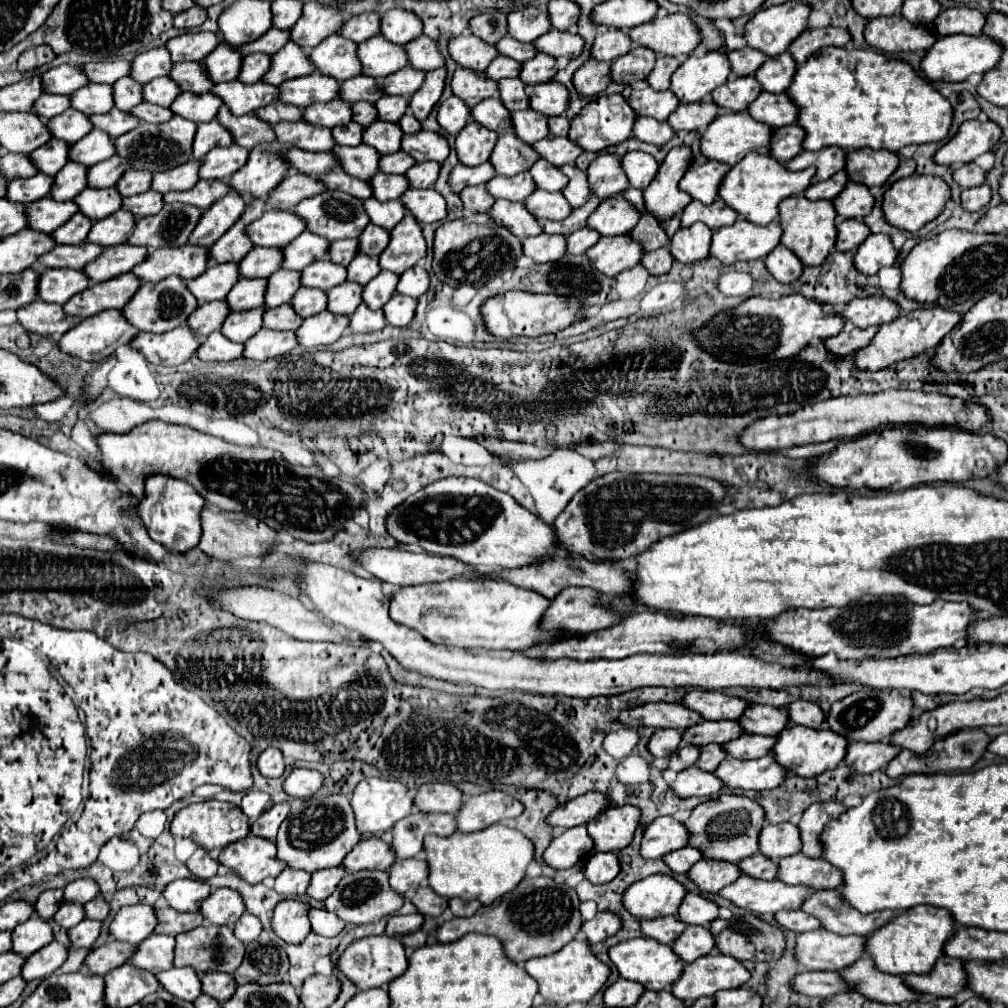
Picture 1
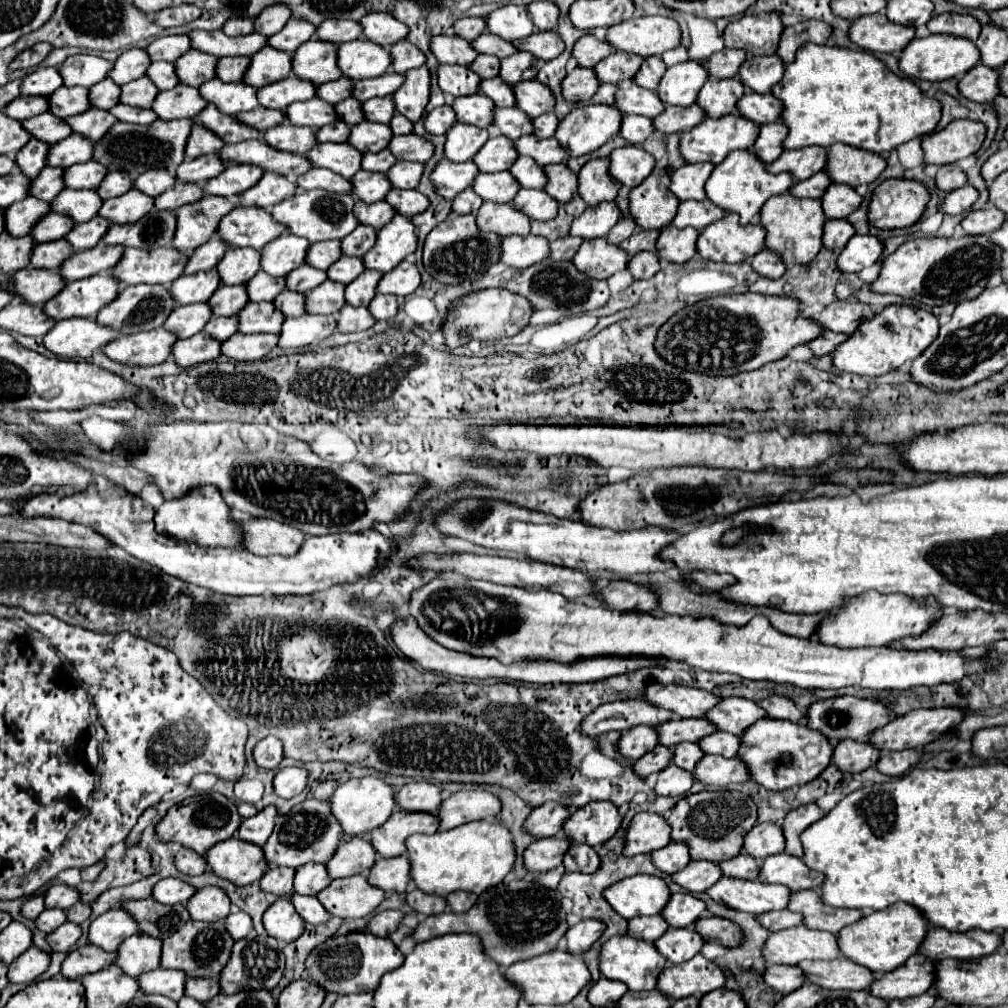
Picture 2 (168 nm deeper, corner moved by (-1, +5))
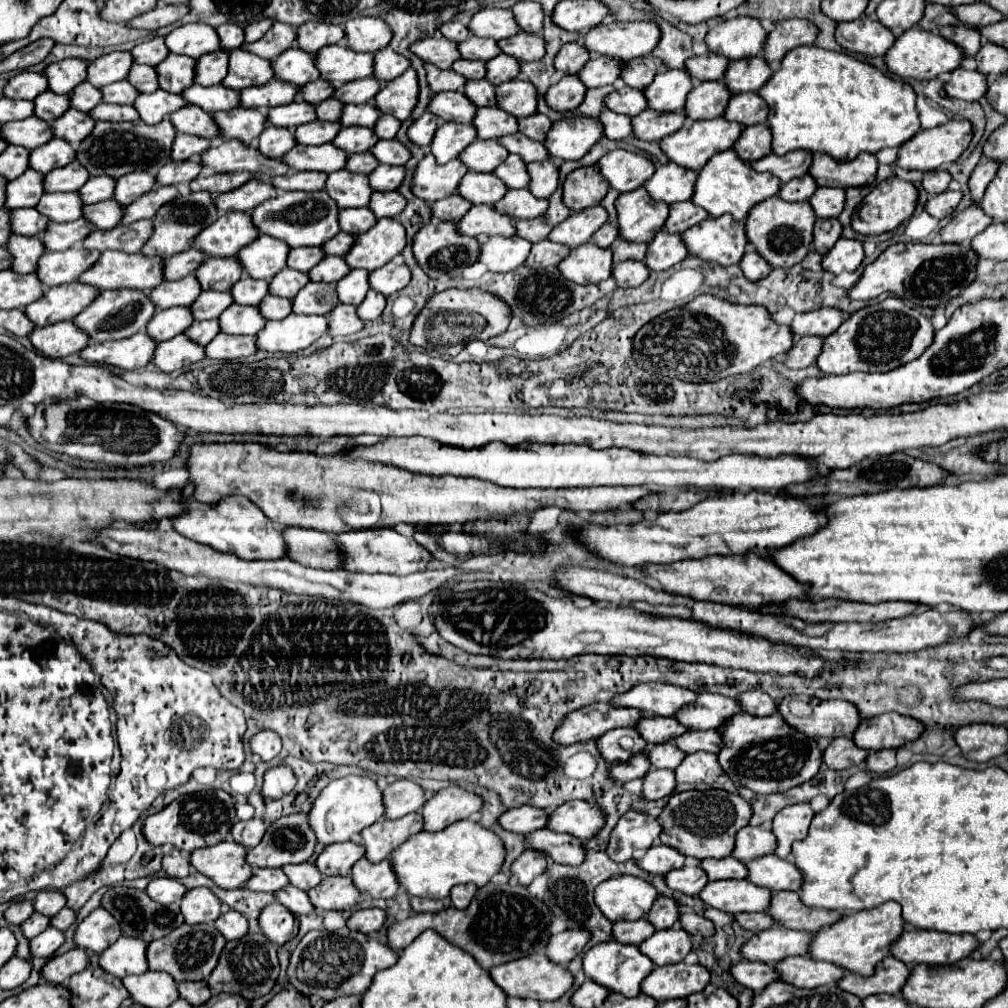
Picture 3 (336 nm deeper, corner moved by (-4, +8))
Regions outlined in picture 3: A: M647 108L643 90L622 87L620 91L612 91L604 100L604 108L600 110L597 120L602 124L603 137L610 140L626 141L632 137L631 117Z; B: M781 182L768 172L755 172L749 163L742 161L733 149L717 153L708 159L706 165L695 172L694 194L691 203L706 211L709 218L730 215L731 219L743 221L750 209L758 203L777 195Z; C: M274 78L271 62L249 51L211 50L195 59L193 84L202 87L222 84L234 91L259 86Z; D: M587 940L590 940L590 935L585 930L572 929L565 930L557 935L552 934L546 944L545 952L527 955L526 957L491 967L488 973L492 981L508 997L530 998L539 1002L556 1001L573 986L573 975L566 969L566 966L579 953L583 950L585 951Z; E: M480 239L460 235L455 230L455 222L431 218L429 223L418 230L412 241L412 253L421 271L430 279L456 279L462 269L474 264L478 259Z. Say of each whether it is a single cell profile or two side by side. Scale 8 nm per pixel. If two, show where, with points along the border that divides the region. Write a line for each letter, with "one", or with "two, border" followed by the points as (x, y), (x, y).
A: two, border (604, 108), (617, 112), (630, 117)
B: one
C: two, border (229, 52), (226, 74), (221, 79), (221, 83)
D: two, border (545, 952), (545, 956), (550, 961), (565, 966)
E: one

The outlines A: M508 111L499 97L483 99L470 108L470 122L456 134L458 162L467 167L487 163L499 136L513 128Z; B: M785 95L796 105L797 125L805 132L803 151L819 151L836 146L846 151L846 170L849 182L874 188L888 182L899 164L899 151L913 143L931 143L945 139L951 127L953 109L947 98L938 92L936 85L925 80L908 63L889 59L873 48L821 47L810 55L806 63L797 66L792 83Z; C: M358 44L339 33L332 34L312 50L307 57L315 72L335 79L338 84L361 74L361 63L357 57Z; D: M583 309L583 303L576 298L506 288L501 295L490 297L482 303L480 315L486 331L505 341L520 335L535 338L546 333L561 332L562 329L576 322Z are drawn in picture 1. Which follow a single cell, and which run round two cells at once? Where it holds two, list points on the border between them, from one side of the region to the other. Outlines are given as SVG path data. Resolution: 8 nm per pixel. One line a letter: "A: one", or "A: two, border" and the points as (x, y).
A: two, border (470, 121), (474, 120), (489, 128), (498, 136)
B: two, border (846, 151), (866, 147), (874, 150), (890, 150), (897, 154)
C: one
D: one

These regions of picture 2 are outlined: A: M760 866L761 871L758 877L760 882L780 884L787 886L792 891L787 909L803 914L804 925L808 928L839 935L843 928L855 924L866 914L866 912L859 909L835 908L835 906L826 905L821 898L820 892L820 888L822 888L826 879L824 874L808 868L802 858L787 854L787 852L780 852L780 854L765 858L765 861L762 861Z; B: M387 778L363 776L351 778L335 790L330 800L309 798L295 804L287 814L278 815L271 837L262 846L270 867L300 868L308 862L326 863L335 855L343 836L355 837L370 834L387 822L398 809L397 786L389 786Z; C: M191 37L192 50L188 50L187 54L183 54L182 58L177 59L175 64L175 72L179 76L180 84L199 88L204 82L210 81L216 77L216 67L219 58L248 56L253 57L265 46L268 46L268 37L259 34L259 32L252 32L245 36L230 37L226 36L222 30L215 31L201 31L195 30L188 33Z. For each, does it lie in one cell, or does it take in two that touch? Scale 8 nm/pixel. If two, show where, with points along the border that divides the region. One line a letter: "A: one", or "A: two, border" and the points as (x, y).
A: two, border (819, 891), (817, 889), (799, 889), (792, 892)
B: two, border (330, 800), (330, 810), (341, 826), (344, 835)
C: two, border (192, 49), (197, 48), (213, 53), (218, 58)

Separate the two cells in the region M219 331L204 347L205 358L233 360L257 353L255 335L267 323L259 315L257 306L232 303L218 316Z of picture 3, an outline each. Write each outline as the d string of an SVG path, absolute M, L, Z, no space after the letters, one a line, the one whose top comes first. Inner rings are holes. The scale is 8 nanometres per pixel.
M232 303L218 316L219 331L226 335L255 336L267 323L259 315L257 306L244 306Z
M218 333L204 347L205 358L212 360L233 360L246 358L257 353L255 336L235 336Z

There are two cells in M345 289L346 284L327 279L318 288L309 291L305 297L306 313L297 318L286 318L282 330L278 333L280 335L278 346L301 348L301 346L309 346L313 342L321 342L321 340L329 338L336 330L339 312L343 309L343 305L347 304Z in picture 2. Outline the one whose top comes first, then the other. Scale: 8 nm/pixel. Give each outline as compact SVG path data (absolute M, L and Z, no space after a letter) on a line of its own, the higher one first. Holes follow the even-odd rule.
M326 280L318 288L314 288L305 297L306 313L335 315L338 317L345 300L346 284Z
M309 314L297 318L286 318L279 331L278 346L281 348L301 348L313 342L329 338L336 330L338 317L335 315Z

